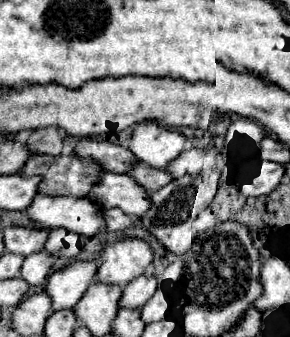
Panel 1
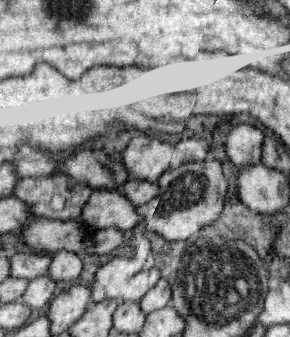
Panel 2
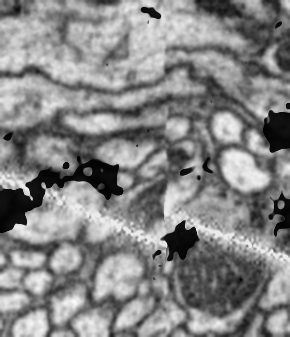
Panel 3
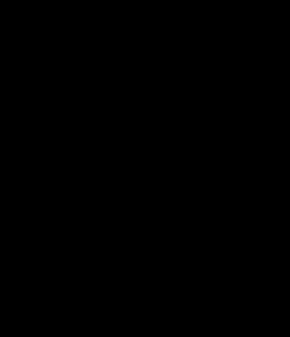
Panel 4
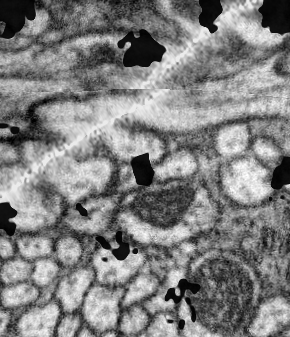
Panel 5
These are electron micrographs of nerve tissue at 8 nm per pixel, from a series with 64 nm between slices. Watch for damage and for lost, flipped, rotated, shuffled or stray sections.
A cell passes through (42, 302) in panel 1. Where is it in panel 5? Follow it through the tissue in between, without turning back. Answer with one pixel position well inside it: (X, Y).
(39, 324)

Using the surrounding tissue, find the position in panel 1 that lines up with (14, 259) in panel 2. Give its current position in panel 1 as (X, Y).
(4, 238)

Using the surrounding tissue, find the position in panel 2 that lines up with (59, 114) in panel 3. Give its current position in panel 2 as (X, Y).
(76, 127)

